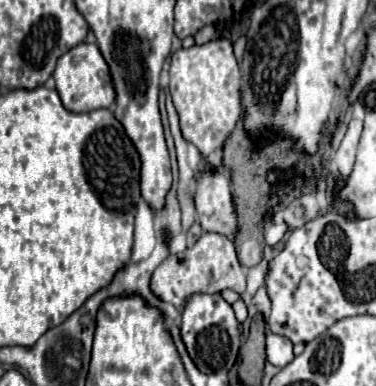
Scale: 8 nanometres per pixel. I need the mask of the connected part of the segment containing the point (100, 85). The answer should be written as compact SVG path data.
M82 42L76 48L68 50L58 60L54 80L56 80L56 92L60 94L64 108L70 112L90 112L96 108L112 108L114 104L114 88L108 74L108 66L96 44Z

